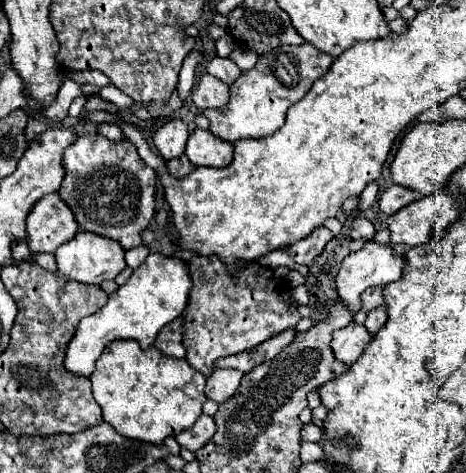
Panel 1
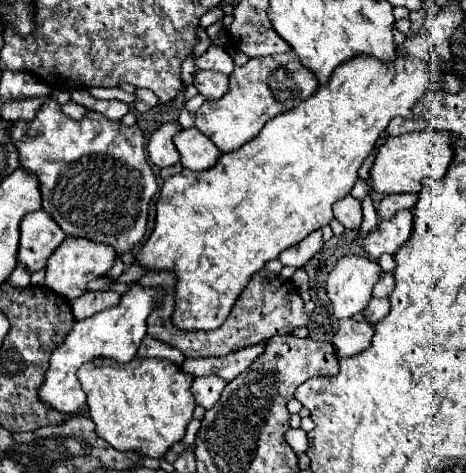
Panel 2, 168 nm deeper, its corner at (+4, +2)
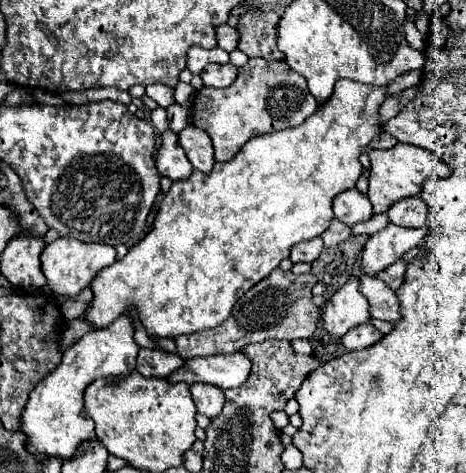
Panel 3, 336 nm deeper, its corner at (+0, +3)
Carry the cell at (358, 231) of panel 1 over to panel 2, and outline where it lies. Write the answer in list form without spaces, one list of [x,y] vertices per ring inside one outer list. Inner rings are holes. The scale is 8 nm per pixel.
[[[351,195],[343,197],[341,201],[337,201],[333,205],[333,215],[335,215],[337,221],[343,223],[345,229],[359,229],[361,221],[363,221],[361,203],[357,199],[353,199]]]

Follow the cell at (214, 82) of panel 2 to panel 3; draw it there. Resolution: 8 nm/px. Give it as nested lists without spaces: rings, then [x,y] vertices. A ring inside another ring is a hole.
[[[209,64],[203,72],[203,84],[205,86],[213,86],[213,88],[227,88],[235,82],[237,78],[237,68],[233,64]]]

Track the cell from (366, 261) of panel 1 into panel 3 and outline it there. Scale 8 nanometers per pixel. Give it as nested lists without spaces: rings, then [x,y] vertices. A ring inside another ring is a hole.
[[[349,278],[325,304],[323,308],[323,328],[335,338],[343,338],[351,328],[369,322],[369,304],[365,296],[357,290],[359,280]]]

